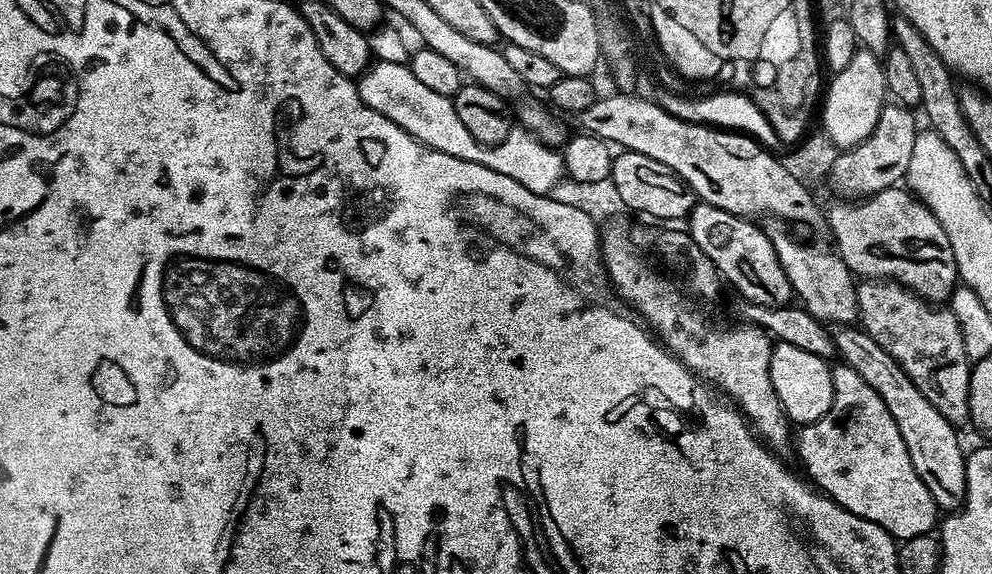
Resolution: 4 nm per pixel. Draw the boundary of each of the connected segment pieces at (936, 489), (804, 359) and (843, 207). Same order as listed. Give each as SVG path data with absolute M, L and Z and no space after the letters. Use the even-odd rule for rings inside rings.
M836 326L831 329L830 333L835 344L835 351L842 363L850 366L850 370L854 370L854 374L858 374L858 378L862 378L862 382L872 387L878 394L878 398L886 402L886 410L890 410L898 426L898 434L902 434L902 442L906 442L910 462L914 462L914 470L918 478L922 478L926 490L930 490L937 509L944 511L945 508L945 513L948 514L959 512L964 506L964 491L966 490L966 466L964 465L966 452L965 449L960 449L960 440L956 437L957 429L932 405L926 398L926 394L922 394L922 390L918 390L914 382L910 382L906 370L902 370L902 366L898 366L898 362L894 362L894 358L890 358L890 354L886 354L886 350L882 350L882 346L878 346L878 342L874 342L874 338L870 338L870 334L863 328Z
M777 341L772 348L770 378L780 405L791 423L798 426L814 424L831 413L834 400L833 376L831 365L825 359L792 344Z
M897 186L875 192L859 202L836 203L840 204L832 204L826 208L827 231L832 232L836 239L835 251L846 262L853 277L895 282L929 302L944 302L951 297L958 286L954 250L950 246L950 238L946 238L946 230L942 230L938 218L934 218L932 211L921 200L917 200L903 187Z

